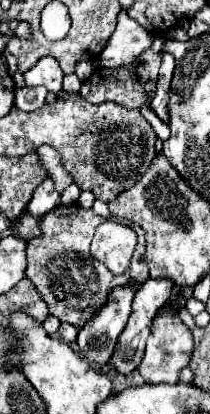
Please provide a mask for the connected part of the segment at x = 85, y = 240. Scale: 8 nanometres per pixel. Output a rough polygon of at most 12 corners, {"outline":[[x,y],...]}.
{"outline":[[59,205],[27,243],[25,275],[77,329],[147,269],[143,229],[129,275],[89,253],[105,219]]}

